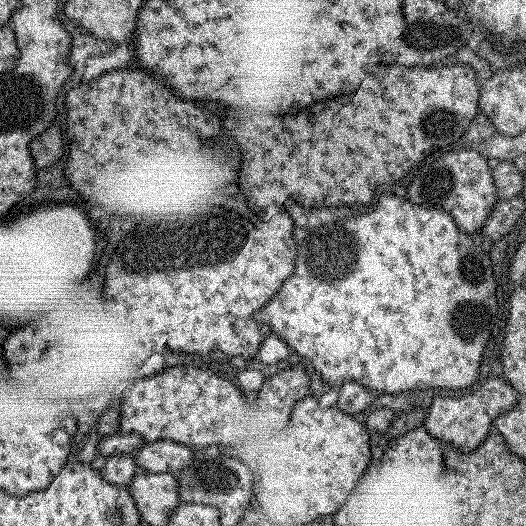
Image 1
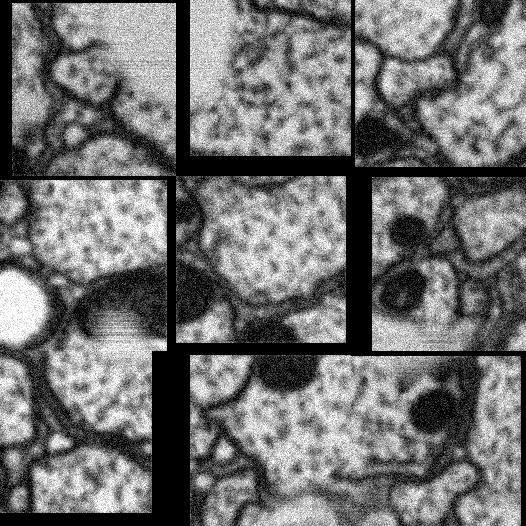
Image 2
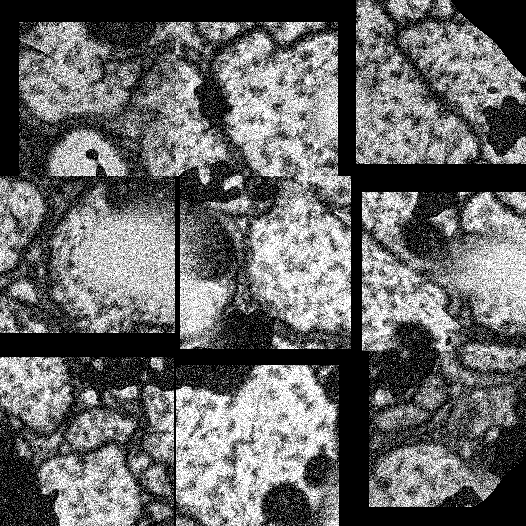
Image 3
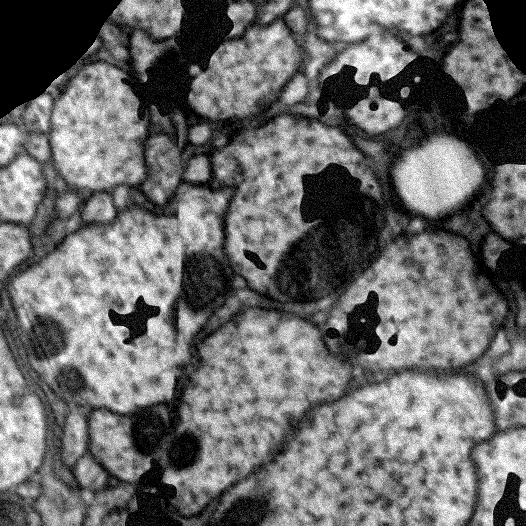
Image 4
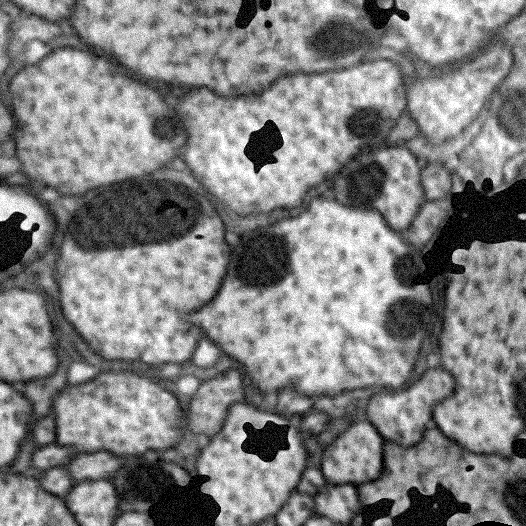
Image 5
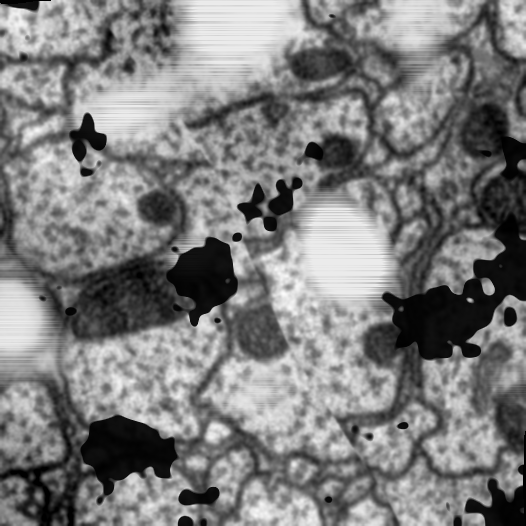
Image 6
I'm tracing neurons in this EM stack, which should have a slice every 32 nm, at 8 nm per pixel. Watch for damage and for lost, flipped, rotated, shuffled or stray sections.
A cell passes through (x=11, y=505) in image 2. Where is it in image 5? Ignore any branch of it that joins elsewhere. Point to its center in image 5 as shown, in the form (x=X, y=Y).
(x=46, y=432)

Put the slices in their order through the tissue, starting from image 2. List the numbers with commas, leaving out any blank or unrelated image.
2, 5, 3, 4, 1, 6

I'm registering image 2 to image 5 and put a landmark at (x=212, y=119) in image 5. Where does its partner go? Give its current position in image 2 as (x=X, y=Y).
(x=230, y=205)

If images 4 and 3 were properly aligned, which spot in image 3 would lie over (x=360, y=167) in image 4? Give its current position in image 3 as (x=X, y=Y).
(x=83, y=210)

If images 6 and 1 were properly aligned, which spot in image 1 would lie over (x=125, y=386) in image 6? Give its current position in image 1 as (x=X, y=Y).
(x=167, y=325)

